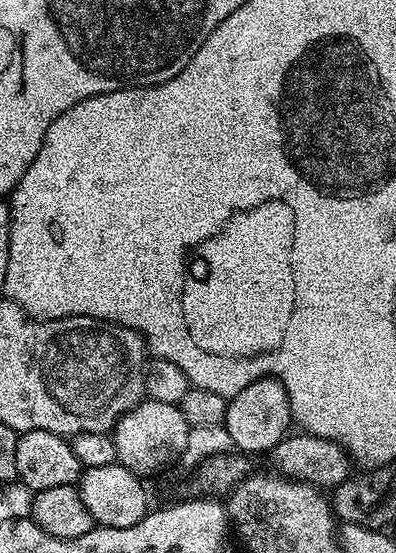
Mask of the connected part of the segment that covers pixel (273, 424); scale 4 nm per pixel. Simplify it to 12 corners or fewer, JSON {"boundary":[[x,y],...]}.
{"boundary":[[277,378],[228,399],[223,426],[248,456],[267,455],[294,426]]}

